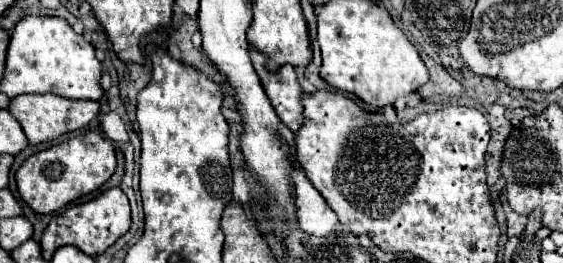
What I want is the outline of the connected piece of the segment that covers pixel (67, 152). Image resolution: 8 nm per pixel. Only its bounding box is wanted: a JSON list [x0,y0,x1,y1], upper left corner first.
[16,127,116,213]

